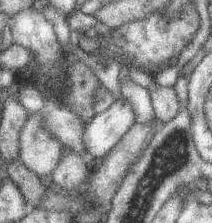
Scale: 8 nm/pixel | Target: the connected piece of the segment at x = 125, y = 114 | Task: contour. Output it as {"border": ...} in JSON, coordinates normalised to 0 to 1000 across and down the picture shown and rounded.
{"border":[[[585,439],[533,448],[509,484],[448,507],[401,556],[392,659],[439,744],[637,547],[627,475]]]}

